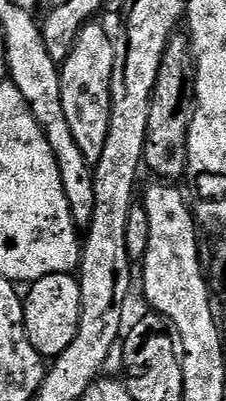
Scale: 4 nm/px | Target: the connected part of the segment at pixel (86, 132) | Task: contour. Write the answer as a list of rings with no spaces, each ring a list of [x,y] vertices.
[[[94,19],[89,24],[84,25],[81,29],[81,33],[77,36],[77,41],[73,45],[71,55],[66,61],[60,62],[59,68],[61,71],[61,90],[63,91],[63,112],[67,114],[67,124],[71,127],[71,135],[75,135],[75,143],[79,146],[79,151],[83,151],[83,159],[87,159],[90,163],[96,163],[99,159],[99,155],[103,155],[103,147],[107,144],[107,127],[111,123],[111,75],[113,74],[113,68],[115,67],[115,51],[117,46],[114,38],[109,38],[109,33],[100,25],[100,20]]]

